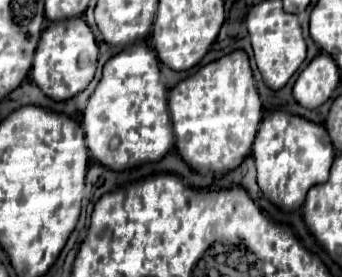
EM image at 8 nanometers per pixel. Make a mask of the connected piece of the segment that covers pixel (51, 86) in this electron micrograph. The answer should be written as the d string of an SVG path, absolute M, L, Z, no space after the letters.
M81 16L71 20L57 20L51 22L49 28L45 28L43 36L39 38L31 78L49 98L67 100L79 94L89 84L95 72L95 64L97 64L97 42L87 22Z

